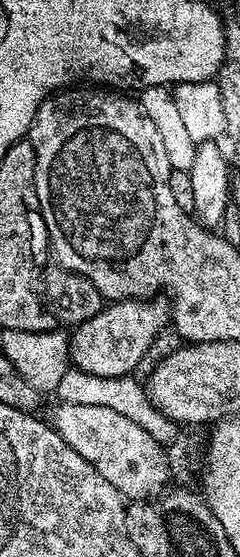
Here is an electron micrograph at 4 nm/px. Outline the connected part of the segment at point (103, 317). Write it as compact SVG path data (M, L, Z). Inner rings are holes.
M137 298L109 303L98 314L94 314L94 318L75 325L69 346L71 367L101 378L135 373L135 368L143 362L144 355L151 350L156 335L164 327L169 327L169 324L170 304L167 299Z

